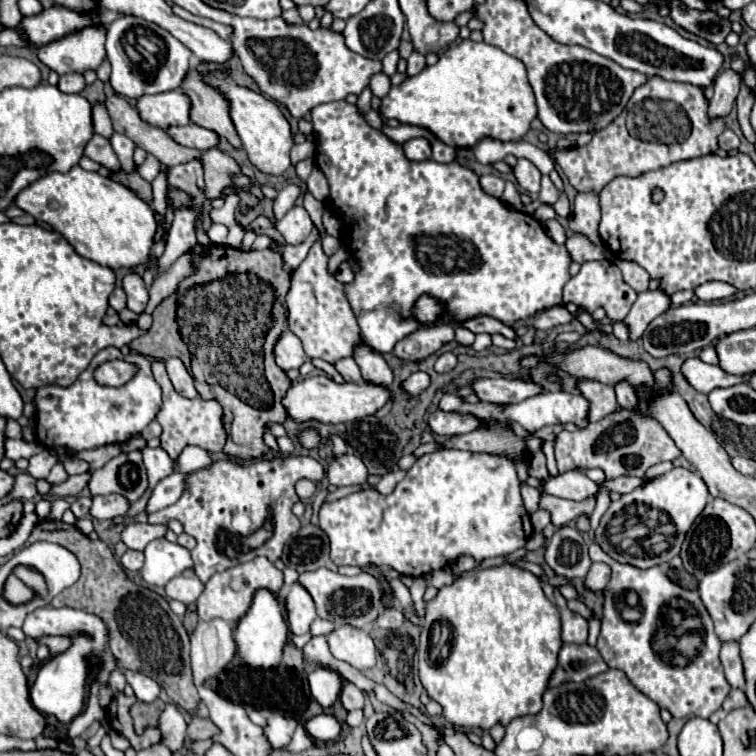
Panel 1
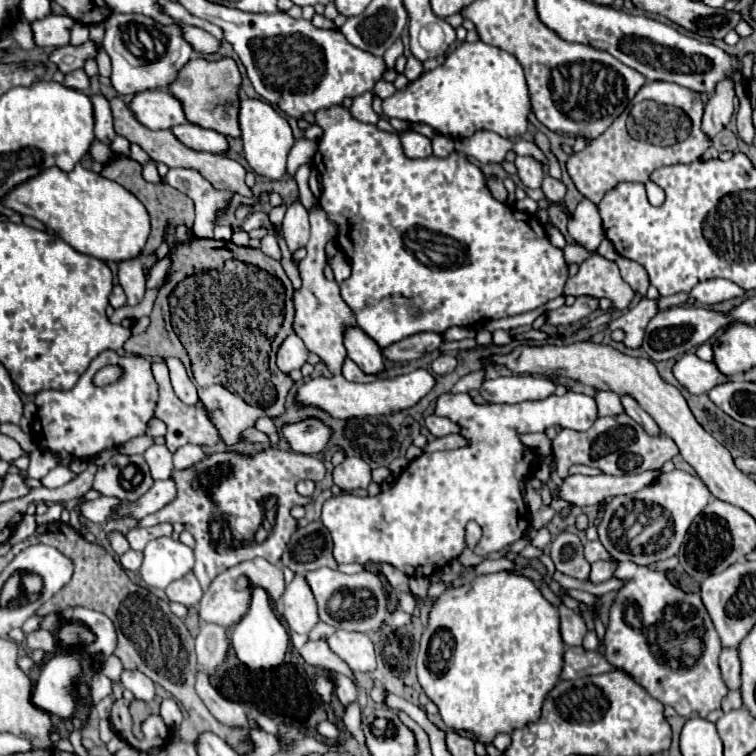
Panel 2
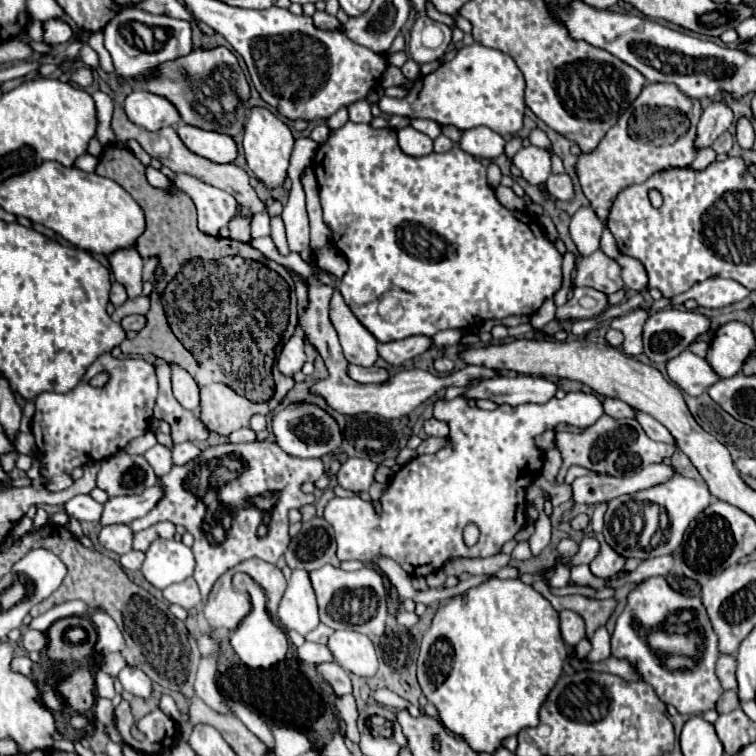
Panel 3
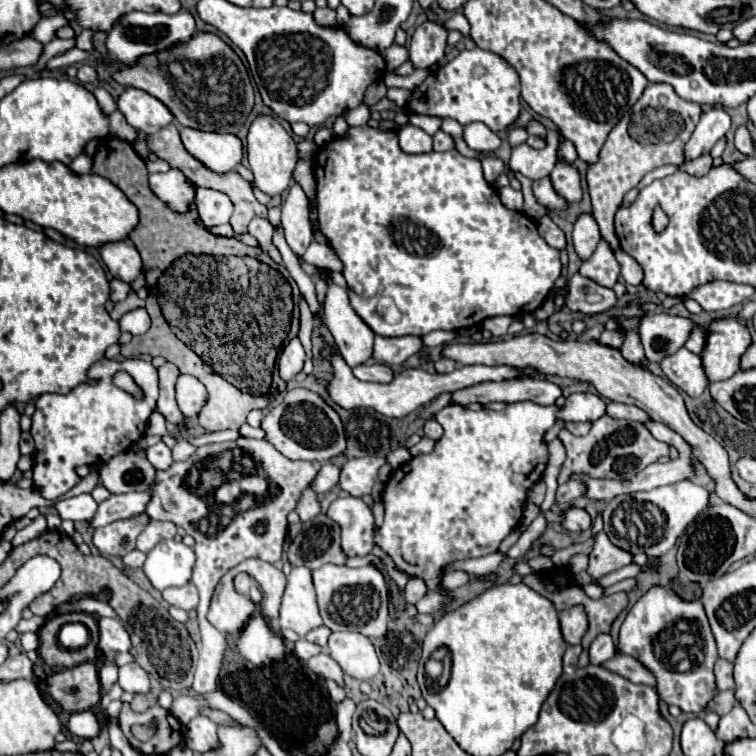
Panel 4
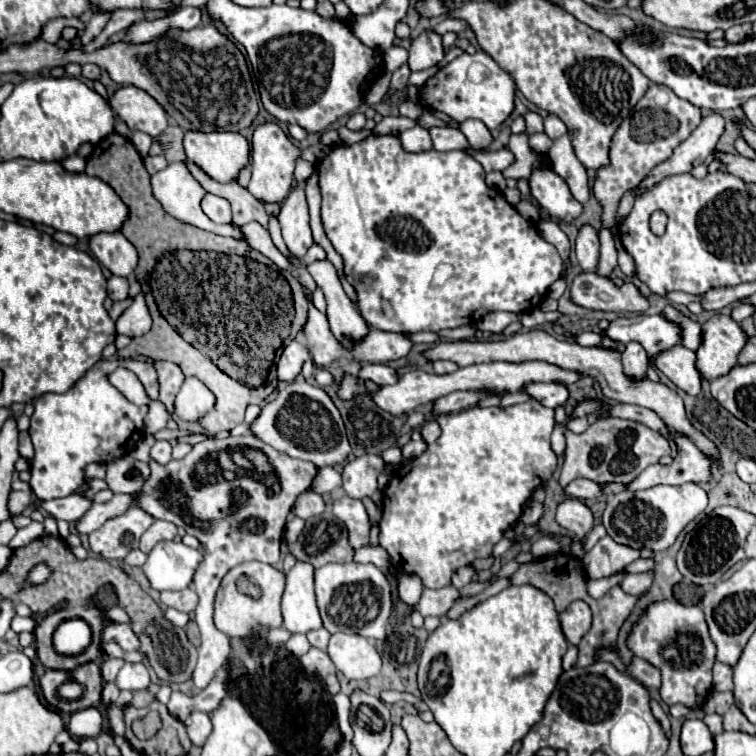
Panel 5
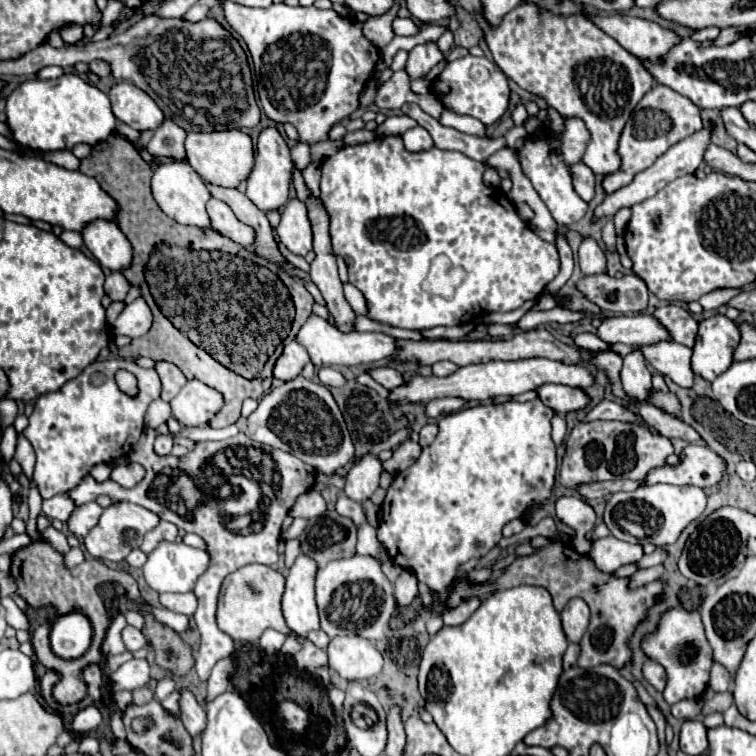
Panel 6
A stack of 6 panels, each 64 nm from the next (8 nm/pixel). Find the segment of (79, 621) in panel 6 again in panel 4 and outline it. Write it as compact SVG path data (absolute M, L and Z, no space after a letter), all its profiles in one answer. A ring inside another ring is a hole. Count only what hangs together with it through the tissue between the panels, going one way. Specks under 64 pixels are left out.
M80 622L64 624L58 632L58 644L66 650L78 650L88 644L88 628Z

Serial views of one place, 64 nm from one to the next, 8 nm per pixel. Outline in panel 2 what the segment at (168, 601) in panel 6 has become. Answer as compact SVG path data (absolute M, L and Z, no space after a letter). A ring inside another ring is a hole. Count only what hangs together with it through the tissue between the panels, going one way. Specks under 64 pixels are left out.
M188 574L188 576L172 582L166 588L166 596L170 602L178 602L178 604L184 604L186 608L190 608L190 606L198 606L200 598L202 598L202 588L200 588L196 576Z

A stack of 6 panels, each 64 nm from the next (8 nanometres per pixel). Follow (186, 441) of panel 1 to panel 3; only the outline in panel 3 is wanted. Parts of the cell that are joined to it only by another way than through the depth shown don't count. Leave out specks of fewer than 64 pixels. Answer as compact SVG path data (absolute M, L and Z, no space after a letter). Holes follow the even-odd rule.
M170 364L158 366L156 374L158 374L160 394L158 394L158 400L154 406L154 418L164 420L172 426L174 444L180 444L186 440L206 440L208 430L204 428L204 424L200 424L200 420L196 420L192 412L184 410L178 404L178 400L174 398Z

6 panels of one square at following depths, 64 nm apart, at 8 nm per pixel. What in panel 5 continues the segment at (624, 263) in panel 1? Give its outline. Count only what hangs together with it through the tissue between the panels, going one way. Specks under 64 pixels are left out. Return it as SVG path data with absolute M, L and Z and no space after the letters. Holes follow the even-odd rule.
M620 250L618 252L618 266L620 266L620 270L626 276L632 276L634 274L634 260L632 260L632 256L626 250Z

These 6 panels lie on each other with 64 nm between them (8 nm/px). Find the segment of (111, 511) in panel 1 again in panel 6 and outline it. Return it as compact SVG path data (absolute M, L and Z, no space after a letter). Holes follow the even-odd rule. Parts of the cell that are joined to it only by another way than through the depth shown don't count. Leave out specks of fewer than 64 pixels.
M52 496L52 498L48 498L48 500L42 500L42 512L50 518L50 520L54 520L54 518L58 518L58 520L68 520L68 516L72 514L72 508L76 508L76 504L72 504L72 500L68 500L66 496Z

